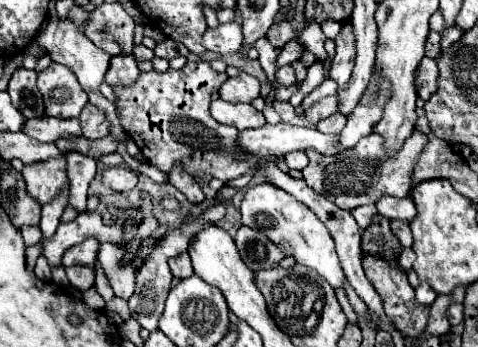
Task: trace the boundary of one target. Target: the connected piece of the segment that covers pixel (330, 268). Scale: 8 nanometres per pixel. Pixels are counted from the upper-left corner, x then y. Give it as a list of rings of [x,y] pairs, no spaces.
[[[272,184],[250,186],[244,194],[240,214],[242,214],[242,224],[264,232],[274,244],[278,244],[278,248],[280,248],[280,252],[284,252],[284,256],[292,256],[298,264],[314,268],[320,276],[324,276],[324,280],[334,290],[344,288],[346,276],[342,272],[342,266],[340,266],[340,260],[336,254],[336,246],[334,246],[334,240],[332,240],[328,228],[318,220],[318,216],[314,216],[314,212],[308,206],[298,202],[294,196],[286,194],[284,190],[280,190]]]

